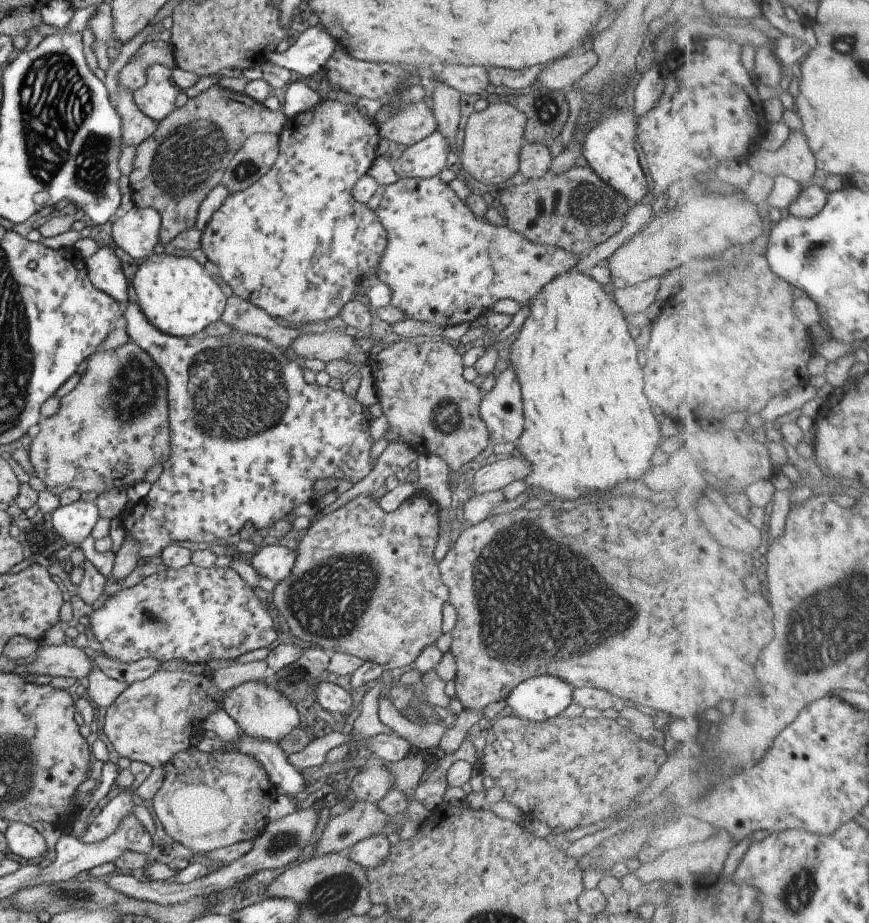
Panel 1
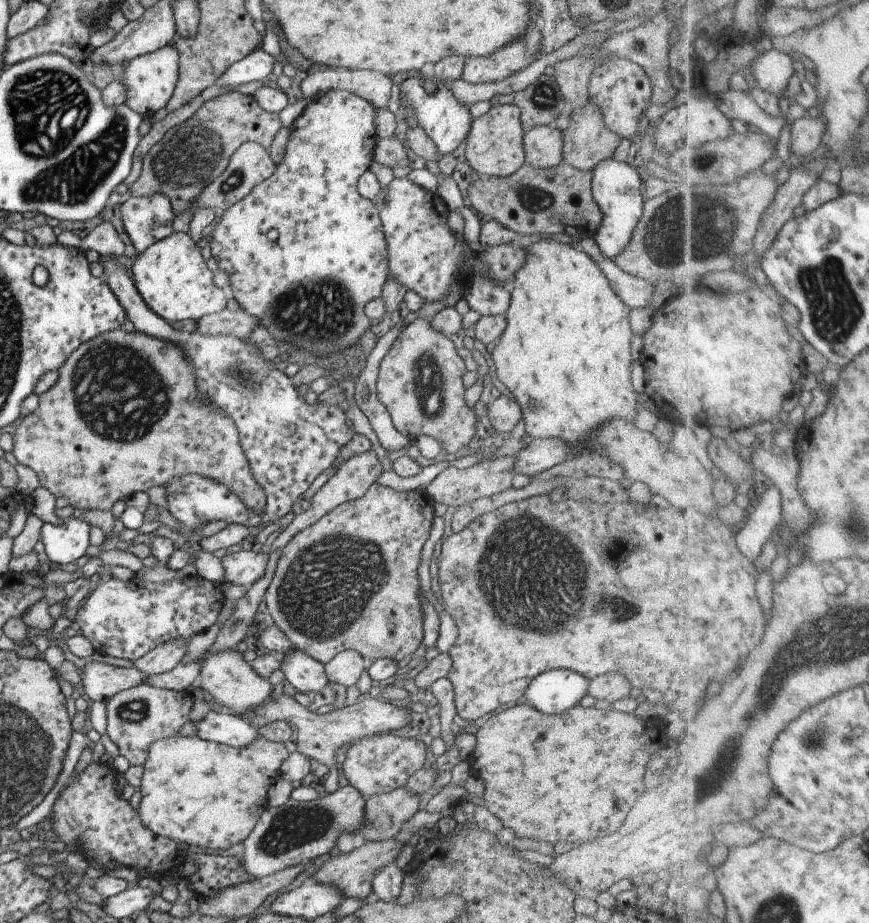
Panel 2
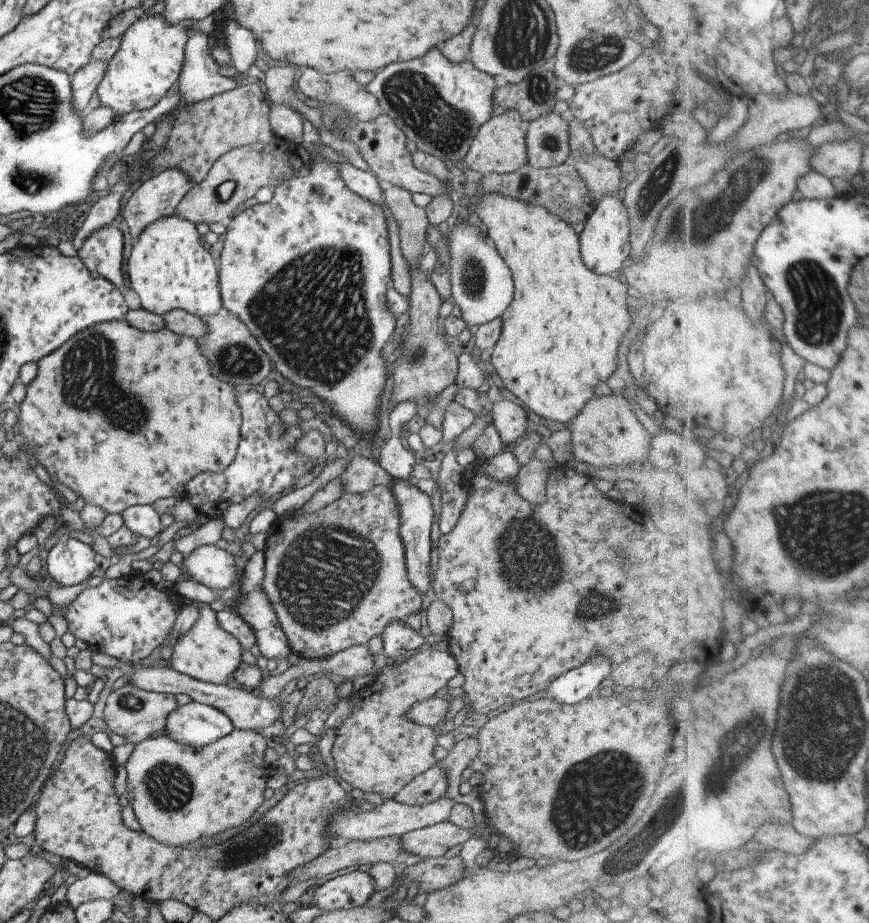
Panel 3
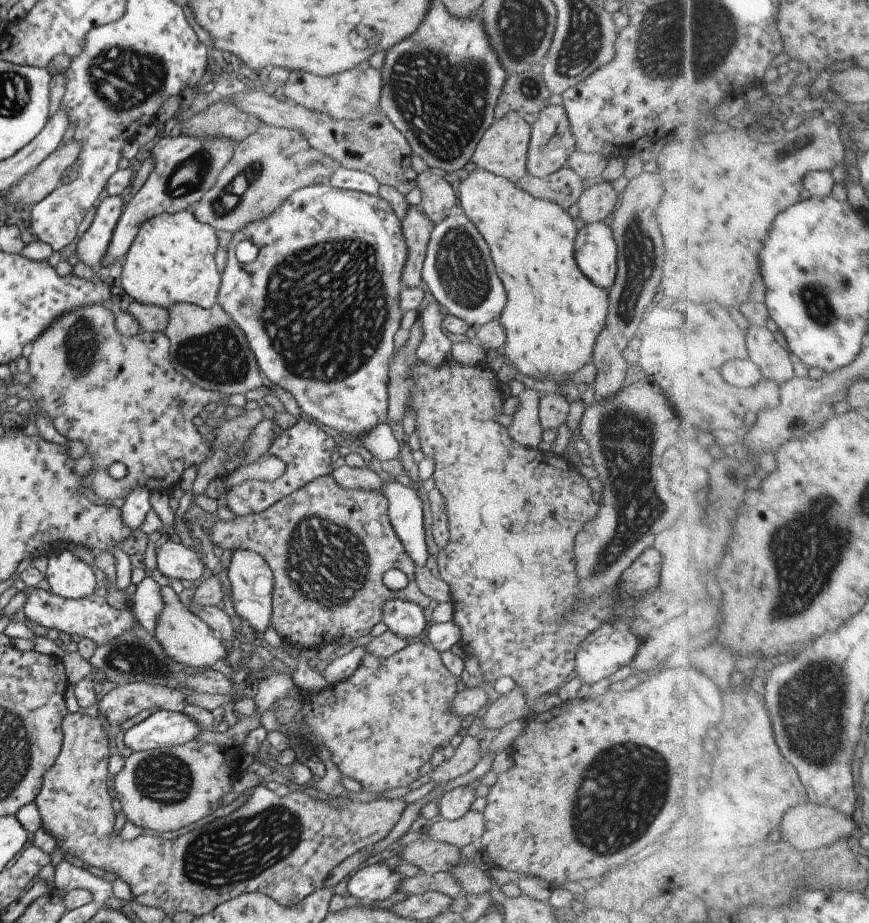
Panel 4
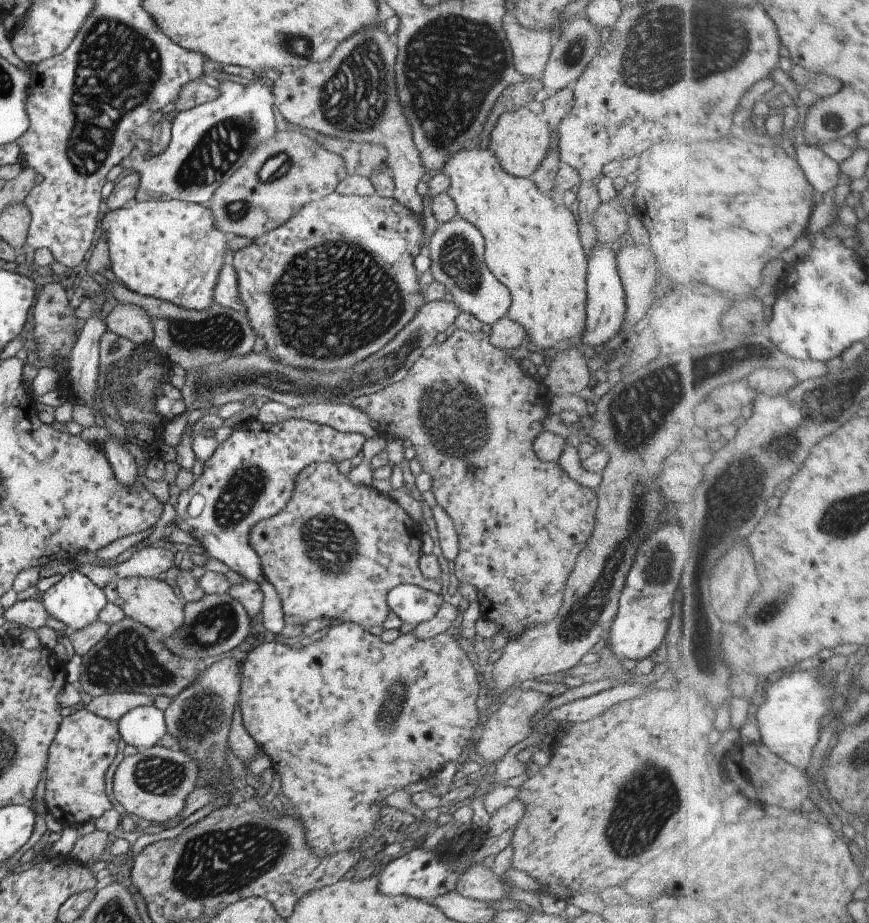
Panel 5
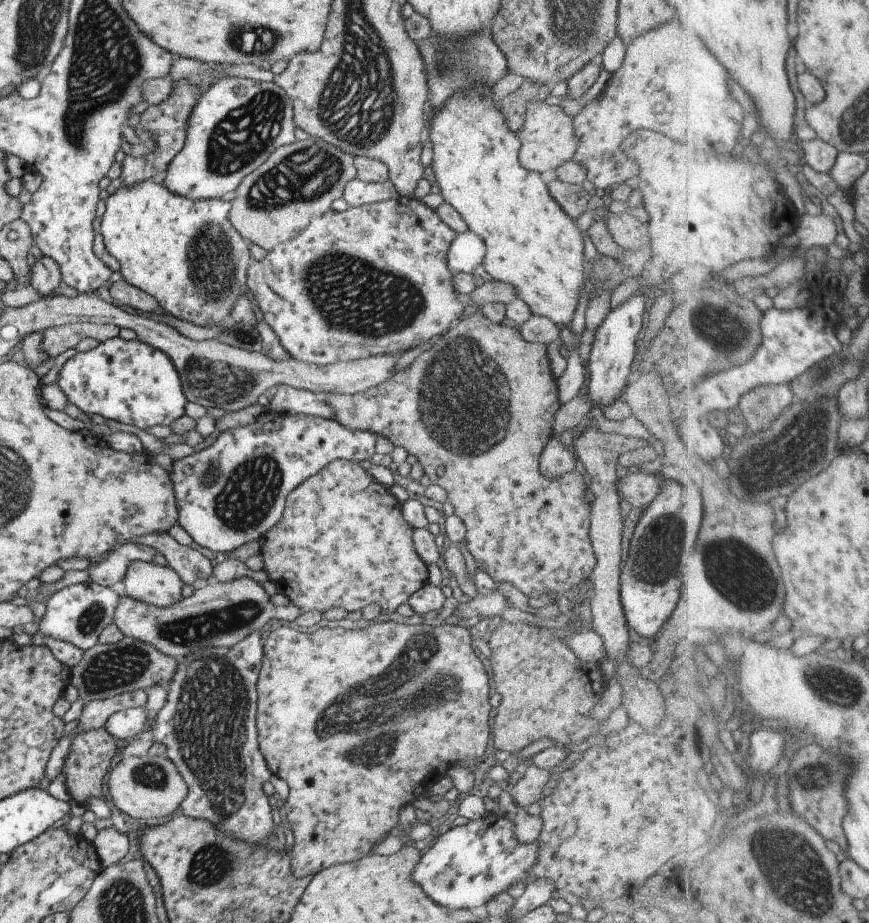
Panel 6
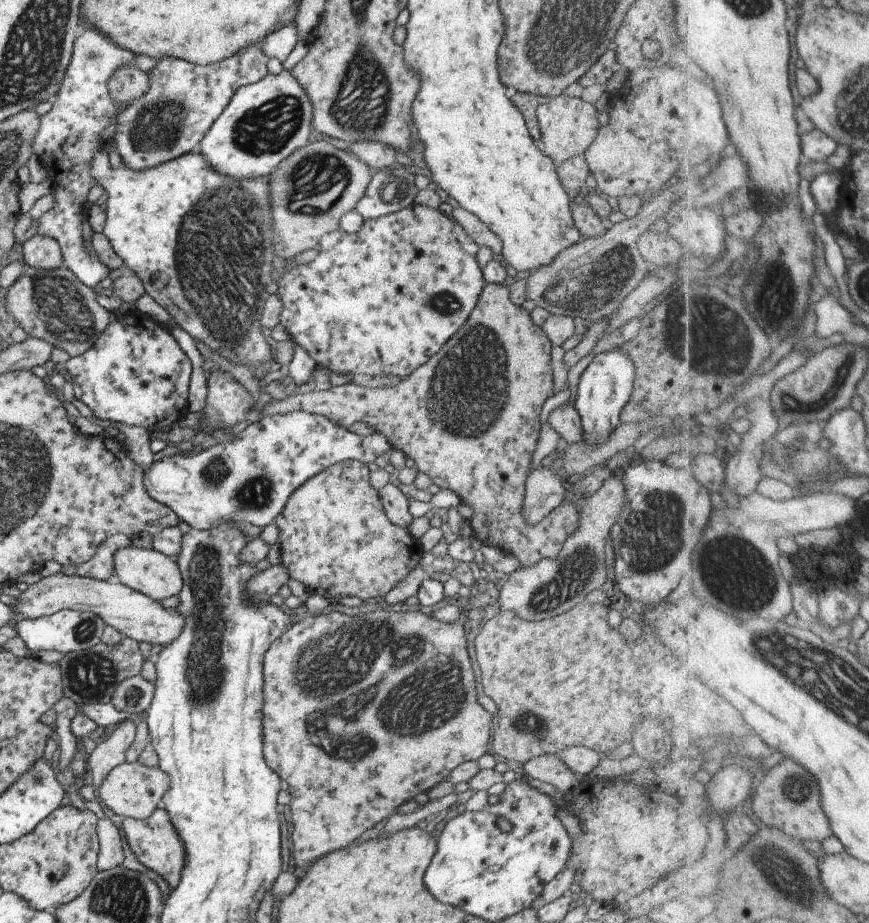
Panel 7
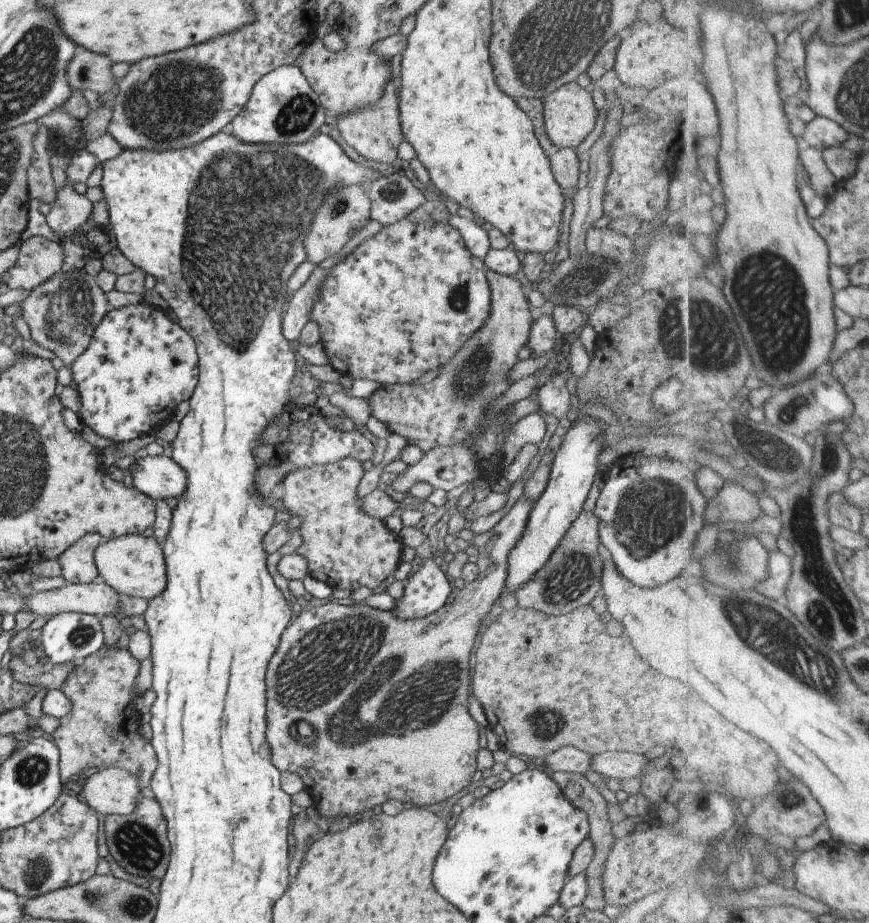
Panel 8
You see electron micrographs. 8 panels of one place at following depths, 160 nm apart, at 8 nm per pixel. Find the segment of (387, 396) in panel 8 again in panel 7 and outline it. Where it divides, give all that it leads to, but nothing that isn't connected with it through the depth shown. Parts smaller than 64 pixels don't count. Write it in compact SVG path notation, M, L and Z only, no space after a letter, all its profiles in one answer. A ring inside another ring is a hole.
M484 284L479 299L467 320L461 324L461 327L455 334L451 334L447 338L447 342L437 350L437 354L433 354L427 362L421 364L417 369L413 369L411 374L405 377L401 377L401 380L395 386L391 388L385 386L376 386L373 388L366 388L365 386L356 386L355 384L347 383L340 386L329 386L324 390L318 390L317 388L307 393L295 394L295 396L286 396L283 399L276 399L265 397L253 410L253 415L250 417L250 421L263 418L263 416L269 416L273 414L285 414L287 412L303 411L309 414L319 414L326 420L329 420L333 424L337 424L338 427L347 429L354 422L363 422L369 428L372 428L375 433L380 433L388 442L389 447L401 451L403 455L410 458L415 462L417 469L423 474L427 475L431 479L431 483L437 485L441 489L449 489L453 491L460 501L472 510L472 514L469 517L469 526L472 531L472 537L479 540L483 545L493 546L499 548L504 553L509 554L509 557L515 557L519 562L518 568L529 568L533 564L537 564L541 558L555 558L563 542L567 540L567 536L571 532L575 532L575 526L577 526L577 518L579 518L579 505L583 498L587 498L597 492L601 487L601 484L609 478L610 471L607 468L597 468L593 472L585 474L583 478L575 480L567 485L567 496L561 503L549 512L545 518L541 518L539 522L535 524L527 524L523 514L521 514L521 504L523 504L523 498L525 498L525 480L529 472L531 456L535 450L537 438L540 430L540 410L545 400L553 394L553 378L550 368L550 349L551 344L547 342L545 334L543 334L541 327L533 325L530 320L530 314L527 310L523 310L521 306L515 306L509 302L508 288L499 284Z

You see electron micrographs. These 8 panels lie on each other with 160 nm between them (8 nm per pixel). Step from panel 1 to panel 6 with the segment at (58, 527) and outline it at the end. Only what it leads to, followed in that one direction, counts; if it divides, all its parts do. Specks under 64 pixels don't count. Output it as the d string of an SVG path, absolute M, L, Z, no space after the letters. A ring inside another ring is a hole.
M90 581L61 588L45 602L45 613L37 624L37 630L30 635L30 645L43 645L45 638L51 638L71 644L81 652L87 651L97 645L99 632L112 623L118 598L111 588L98 586Z

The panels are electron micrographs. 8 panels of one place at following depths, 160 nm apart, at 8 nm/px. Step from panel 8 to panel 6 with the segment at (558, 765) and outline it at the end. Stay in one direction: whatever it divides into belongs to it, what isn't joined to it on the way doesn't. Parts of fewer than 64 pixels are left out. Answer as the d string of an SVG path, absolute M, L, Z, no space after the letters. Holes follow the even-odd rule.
M528 762L522 774L507 794L507 798L517 807L524 808L540 800L543 787L551 785L554 777L547 770L537 768Z

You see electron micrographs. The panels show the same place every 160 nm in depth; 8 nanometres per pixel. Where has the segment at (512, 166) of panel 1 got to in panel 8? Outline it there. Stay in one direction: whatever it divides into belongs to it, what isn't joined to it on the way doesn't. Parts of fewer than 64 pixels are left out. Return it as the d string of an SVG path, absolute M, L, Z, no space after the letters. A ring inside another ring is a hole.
M575 81L565 83L564 86L547 94L542 100L542 106L544 130L557 148L574 149L595 124L596 110L591 95L588 90L579 86Z

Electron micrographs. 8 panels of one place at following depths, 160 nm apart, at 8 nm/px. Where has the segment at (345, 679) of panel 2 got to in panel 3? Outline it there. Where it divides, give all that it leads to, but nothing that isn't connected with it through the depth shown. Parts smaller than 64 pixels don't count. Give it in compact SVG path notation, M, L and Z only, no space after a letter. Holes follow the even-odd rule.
M355 645L331 655L326 662L300 658L297 669L301 672L301 676L325 676L329 680L349 678L355 680L377 672L373 656L375 655L369 652L367 645Z

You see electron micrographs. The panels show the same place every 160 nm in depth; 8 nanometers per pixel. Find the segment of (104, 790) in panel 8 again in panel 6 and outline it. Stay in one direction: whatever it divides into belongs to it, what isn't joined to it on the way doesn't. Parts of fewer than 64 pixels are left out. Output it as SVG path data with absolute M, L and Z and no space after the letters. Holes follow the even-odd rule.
M143 754L143 756L121 758L115 764L115 768L109 772L107 778L107 792L115 808L120 809L123 814L137 820L158 821L165 820L171 814L178 812L179 804L187 794L187 786L179 776L175 764L166 758L165 754L161 756Z

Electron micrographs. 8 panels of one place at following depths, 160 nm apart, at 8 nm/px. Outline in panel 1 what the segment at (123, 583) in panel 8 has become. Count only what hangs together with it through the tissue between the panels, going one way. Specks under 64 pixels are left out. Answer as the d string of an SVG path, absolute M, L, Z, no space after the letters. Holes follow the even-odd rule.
M263 679L248 681L222 692L222 709L239 726L239 731L256 739L267 739L276 745L287 739L292 728L299 728L297 711L289 699Z

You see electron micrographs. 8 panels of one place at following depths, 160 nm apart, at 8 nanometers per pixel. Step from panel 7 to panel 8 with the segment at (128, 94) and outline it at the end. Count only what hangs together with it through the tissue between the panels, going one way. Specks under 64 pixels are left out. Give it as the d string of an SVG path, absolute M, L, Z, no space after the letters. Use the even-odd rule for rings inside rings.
M75 48L75 56L67 62L65 80L72 90L89 90L97 94L99 100L110 101L110 90L118 78L111 73L113 62L107 56Z

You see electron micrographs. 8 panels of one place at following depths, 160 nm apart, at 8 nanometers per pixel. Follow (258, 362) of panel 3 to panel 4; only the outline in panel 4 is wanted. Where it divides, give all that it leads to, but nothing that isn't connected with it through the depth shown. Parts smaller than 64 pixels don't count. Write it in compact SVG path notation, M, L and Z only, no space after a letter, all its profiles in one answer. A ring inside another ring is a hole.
M173 303L165 310L168 321L163 334L168 340L168 357L175 372L199 388L224 397L244 395L253 388L261 387L258 364L246 336L217 303L206 309L189 303Z

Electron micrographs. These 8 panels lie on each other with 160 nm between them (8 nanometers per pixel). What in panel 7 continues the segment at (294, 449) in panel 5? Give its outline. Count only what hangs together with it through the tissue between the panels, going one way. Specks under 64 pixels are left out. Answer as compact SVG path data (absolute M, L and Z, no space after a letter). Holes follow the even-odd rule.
M301 410L248 421L233 431L231 438L224 442L212 440L192 455L174 455L153 462L143 474L143 486L147 494L167 506L178 520L195 530L209 530L223 522L233 526L245 522L263 528L274 523L291 492L307 482L311 476L343 460L355 460L367 465L389 449L388 442L380 433L357 436L319 414Z

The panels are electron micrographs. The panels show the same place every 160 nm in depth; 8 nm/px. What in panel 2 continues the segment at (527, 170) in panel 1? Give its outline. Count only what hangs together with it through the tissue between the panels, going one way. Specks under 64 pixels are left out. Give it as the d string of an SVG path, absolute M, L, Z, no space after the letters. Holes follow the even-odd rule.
M553 124L532 126L522 134L524 162L537 169L559 164L561 140L562 133Z

